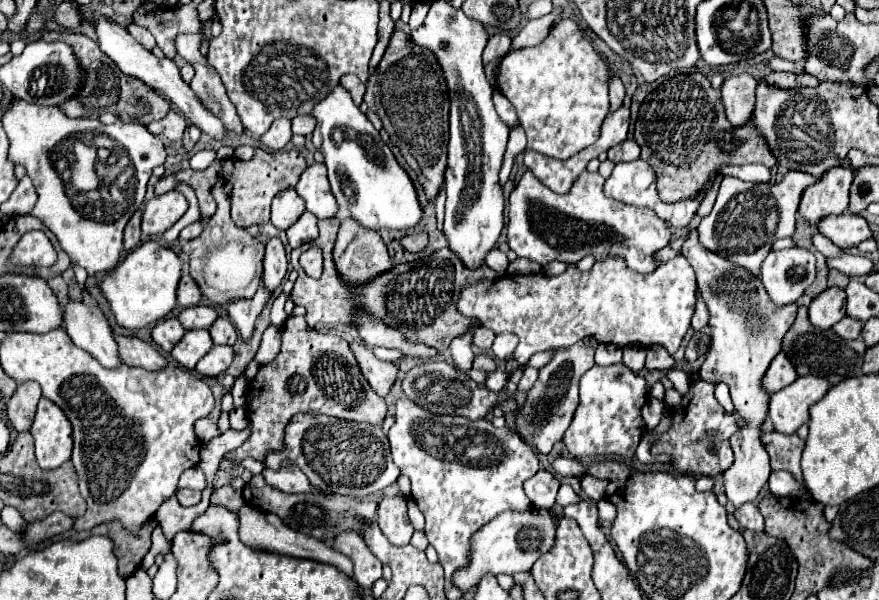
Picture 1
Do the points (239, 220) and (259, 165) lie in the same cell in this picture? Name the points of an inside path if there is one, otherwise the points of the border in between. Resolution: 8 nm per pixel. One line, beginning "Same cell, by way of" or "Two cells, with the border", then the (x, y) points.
Same cell, by way of (248, 193)

